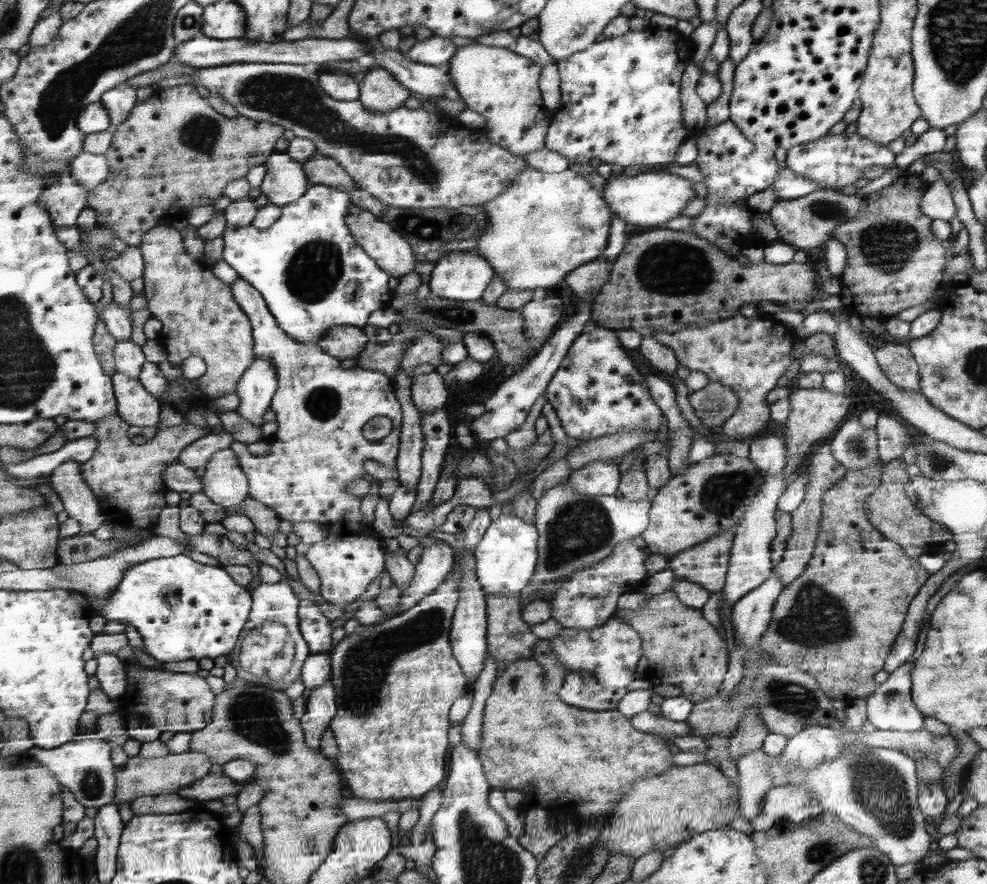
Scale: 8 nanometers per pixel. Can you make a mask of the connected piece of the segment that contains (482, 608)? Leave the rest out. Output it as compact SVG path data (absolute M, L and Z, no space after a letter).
M462 550L460 552L462 558L457 564L462 572L462 597L459 601L459 606L454 614L451 644L454 647L455 658L459 660L459 664L463 668L466 678L469 681L476 681L481 672L485 670L485 660L488 653L488 602L487 596L483 592L481 583L476 577L476 557L473 552Z

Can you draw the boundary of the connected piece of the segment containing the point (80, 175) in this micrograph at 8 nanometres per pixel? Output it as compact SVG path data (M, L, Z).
M81 151L70 164L72 176L81 187L91 193L107 183L110 175L110 164L106 155L95 155Z

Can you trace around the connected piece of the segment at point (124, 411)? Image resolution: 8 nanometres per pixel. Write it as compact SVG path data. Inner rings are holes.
M116 371L112 376L118 398L118 413L130 426L160 424L162 403L140 383L140 379Z

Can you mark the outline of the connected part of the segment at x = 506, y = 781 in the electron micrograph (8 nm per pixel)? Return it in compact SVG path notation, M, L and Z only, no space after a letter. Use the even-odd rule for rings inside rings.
M522 659L513 664L509 664L501 676L497 677L493 684L492 695L486 700L486 707L484 708L483 718L484 723L482 726L482 743L478 755L480 756L484 770L487 773L487 778L491 783L493 789L499 791L517 790L523 795L523 801L520 807L515 810L527 813L529 808L544 808L550 809L550 805L558 804L563 806L563 809L568 809L574 816L581 818L591 818L600 814L609 814L619 801L622 800L623 794L627 793L630 789L629 786L634 784L635 781L641 779L648 779L659 776L661 773L666 772L667 769L672 767L672 755L669 747L664 739L653 734L643 734L639 730L632 728L629 719L617 710L607 710L603 712L595 712L593 710L579 710L573 706L567 706L567 703L561 702L556 693L547 692L546 684L543 682L543 670L539 663L534 662L532 659Z

